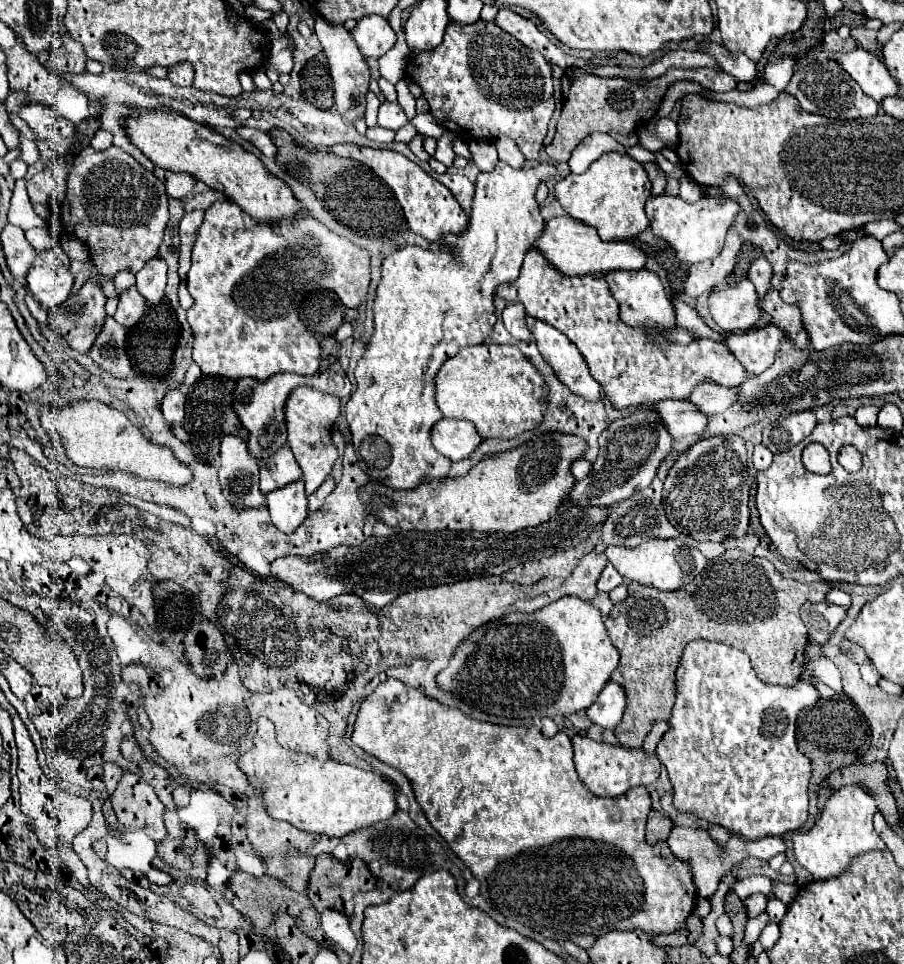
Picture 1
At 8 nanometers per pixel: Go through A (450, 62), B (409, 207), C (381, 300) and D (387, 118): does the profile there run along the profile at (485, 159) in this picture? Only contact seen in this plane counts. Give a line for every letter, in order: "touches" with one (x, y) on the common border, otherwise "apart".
A: touches (482, 138)
B: apart
C: touches (491, 169)
D: apart

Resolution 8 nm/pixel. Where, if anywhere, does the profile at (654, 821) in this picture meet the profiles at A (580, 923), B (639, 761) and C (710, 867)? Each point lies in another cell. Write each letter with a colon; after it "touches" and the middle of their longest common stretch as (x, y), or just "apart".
A: touches (644, 831)
B: apart
C: touches (669, 833)

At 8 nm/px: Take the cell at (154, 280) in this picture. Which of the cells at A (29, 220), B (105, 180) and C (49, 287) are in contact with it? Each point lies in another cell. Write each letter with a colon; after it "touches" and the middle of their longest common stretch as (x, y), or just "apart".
A: apart
B: touches (145, 264)
C: apart

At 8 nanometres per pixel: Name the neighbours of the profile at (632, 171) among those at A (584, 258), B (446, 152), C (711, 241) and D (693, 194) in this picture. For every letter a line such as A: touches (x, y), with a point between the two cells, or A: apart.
A: touches (596, 230)
B: apart
C: touches (645, 212)
D: apart

